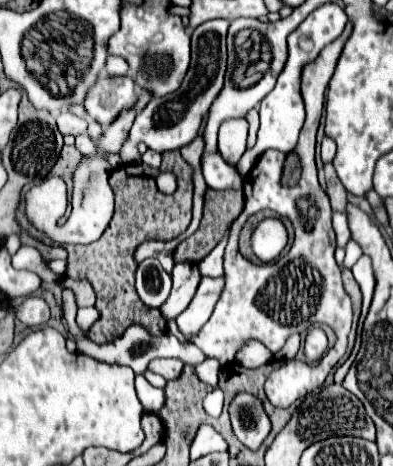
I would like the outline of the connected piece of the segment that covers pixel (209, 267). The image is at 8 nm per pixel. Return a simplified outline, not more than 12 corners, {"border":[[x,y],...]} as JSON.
{"border":[[229,230],[215,252],[200,262],[203,276],[223,276],[223,252]]}

